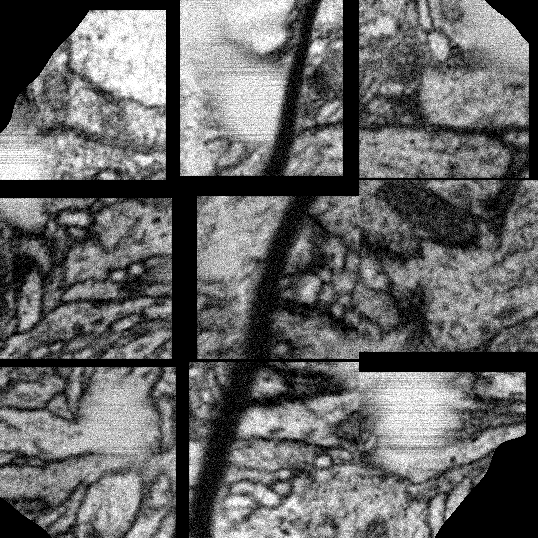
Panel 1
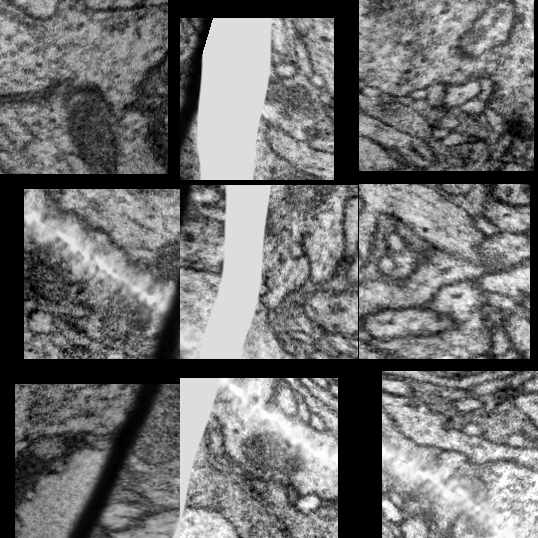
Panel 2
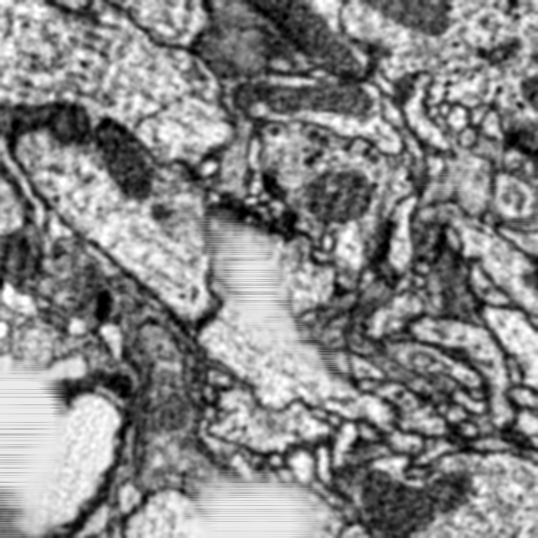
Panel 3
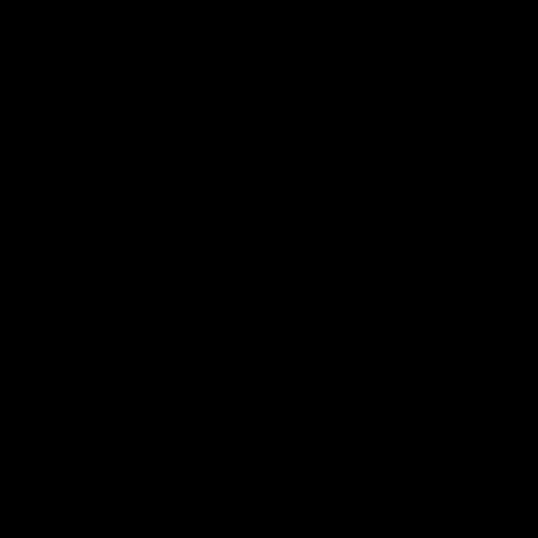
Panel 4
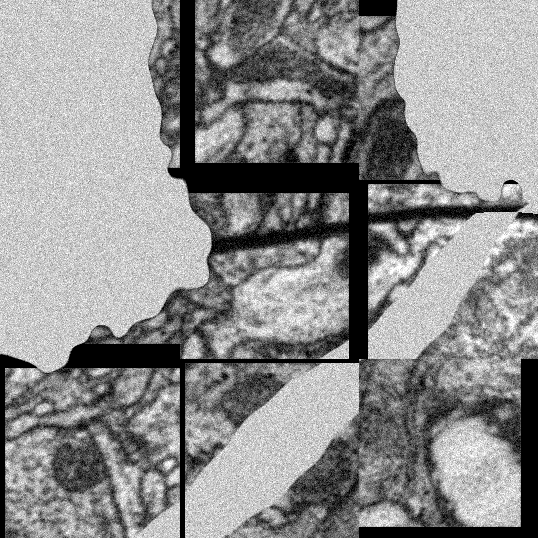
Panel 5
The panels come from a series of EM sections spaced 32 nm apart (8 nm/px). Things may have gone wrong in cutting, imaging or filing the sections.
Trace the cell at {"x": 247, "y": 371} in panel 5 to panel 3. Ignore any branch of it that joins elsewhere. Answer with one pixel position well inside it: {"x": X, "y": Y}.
{"x": 240, "y": 421}

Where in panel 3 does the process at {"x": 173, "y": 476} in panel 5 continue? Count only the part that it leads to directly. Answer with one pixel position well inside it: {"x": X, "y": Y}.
{"x": 324, "y": 457}

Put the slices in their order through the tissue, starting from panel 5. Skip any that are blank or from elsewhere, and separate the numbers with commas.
5, 2, 1, 3

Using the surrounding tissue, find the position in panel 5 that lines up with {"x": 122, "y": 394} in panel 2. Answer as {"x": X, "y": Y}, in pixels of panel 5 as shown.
{"x": 452, "y": 361}

